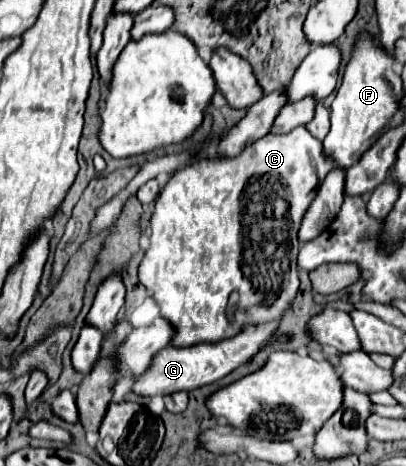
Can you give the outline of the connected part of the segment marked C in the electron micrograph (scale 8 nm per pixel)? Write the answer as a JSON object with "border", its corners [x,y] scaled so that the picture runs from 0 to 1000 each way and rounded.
{"border":[[[727,273],[717,285],[702,290],[653,290],[648,298],[633,298],[623,311],[603,315],[584,337],[574,341],[549,341],[549,337],[530,337],[530,341],[500,341],[485,345],[475,354],[461,354],[456,363],[441,363],[416,393],[406,397],[406,406],[392,414],[387,431],[382,431],[382,453],[372,466],[372,526],[342,569],[342,603],[372,624],[382,650],[397,663],[397,680],[406,689],[421,693],[426,702],[426,723],[421,723],[421,745],[466,745],[466,740],[485,740],[485,736],[530,736],[544,727],[559,727],[569,719],[584,719],[599,697],[608,689],[623,693],[667,693],[667,689],[687,689],[692,676],[717,659],[722,642],[736,629],[736,594],[732,594],[732,543],[736,543],[736,487],[741,487],[741,470],[751,461],[751,453],[761,448],[766,431],[781,418],[781,401],[791,397],[791,388],[800,384],[800,376],[820,363],[820,341],[810,341],[796,324],[796,307],[786,298],[776,298],[756,273]]]}

